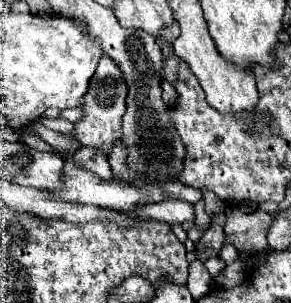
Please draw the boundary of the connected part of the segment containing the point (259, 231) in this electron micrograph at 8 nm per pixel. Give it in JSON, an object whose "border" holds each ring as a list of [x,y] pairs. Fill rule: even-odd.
{"border":[[[238,208],[226,210],[226,240],[230,240],[238,250],[256,254],[268,250],[266,230],[272,222],[272,216],[256,210],[252,214],[242,214]]]}

